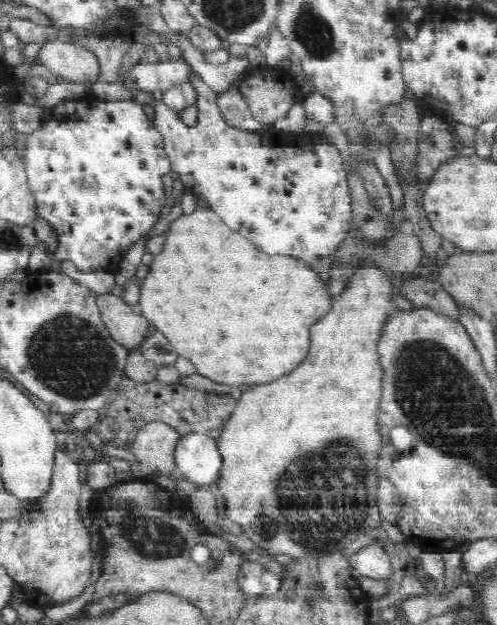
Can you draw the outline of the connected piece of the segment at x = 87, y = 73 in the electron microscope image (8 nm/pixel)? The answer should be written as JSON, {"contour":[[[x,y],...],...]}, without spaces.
{"contour":[[[61,40],[46,43],[41,49],[41,60],[60,81],[86,84],[88,88],[102,74],[101,62],[95,53]]]}

